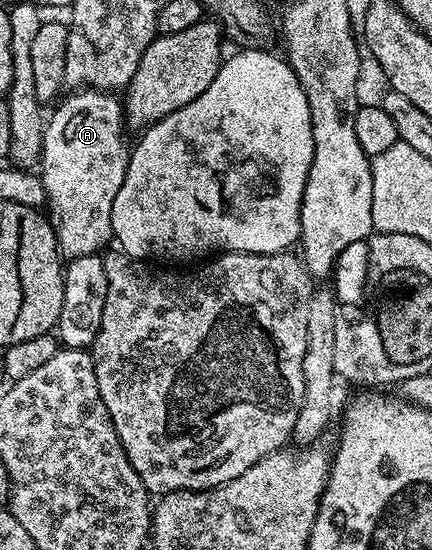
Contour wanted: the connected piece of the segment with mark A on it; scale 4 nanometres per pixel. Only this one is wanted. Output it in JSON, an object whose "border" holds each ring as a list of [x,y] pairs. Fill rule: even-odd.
{"border":[[[86,88],[69,95],[73,96],[66,95],[56,105],[58,108],[54,110],[53,117],[50,115],[45,124],[39,175],[45,187],[47,212],[51,217],[53,229],[57,231],[57,247],[60,248],[62,257],[74,260],[80,256],[100,253],[106,247],[104,244],[113,240],[111,206],[127,174],[131,144],[130,141],[125,141],[124,136],[124,132],[127,132],[125,109],[114,93]]]}

